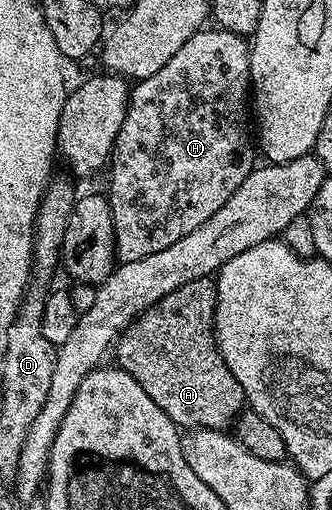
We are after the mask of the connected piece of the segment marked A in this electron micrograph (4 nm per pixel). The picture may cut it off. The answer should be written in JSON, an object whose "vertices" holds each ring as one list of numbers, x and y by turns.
{"vertices":[[211,277,193,279,177,291,169,291,157,303,150,305,141,316,136,317,122,333,113,346,113,357,117,360,118,368,123,369,137,383,141,383,145,395,153,399,169,415,169,419,178,425,180,430,221,429,234,426,235,418,243,412,245,402,241,383,233,379,233,371,225,363,219,345,215,341,215,304,217,291]]}

